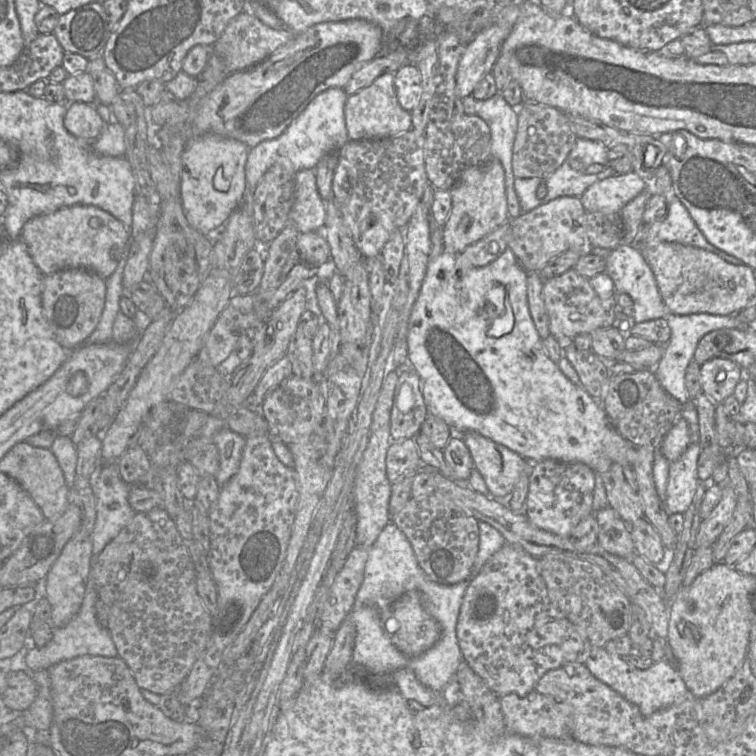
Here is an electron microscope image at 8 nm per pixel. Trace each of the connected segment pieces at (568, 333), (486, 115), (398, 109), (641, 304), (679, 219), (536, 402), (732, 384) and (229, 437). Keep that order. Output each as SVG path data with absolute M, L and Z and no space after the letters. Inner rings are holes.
M570 269L551 279L544 280L542 294L549 316L550 333L557 341L573 340L581 333L591 333L598 328L610 328L615 324L616 297L612 296L607 299L600 298L591 286L590 279L579 275L574 269Z
M501 93L487 100L477 100L476 115L489 126L491 133L490 155L498 159L505 172L505 191L510 219L522 214L517 194L514 189L515 176L512 170L512 149L515 141L518 111L510 106Z
M385 73L370 86L348 96L345 105L345 125L350 140L391 138L412 129L411 112L404 110L397 99L394 74Z
M621 244L611 250L592 247L591 253L605 260L605 273L612 278L616 293L626 293L632 298L634 302L632 318L636 323L664 318L669 314L668 308L660 295L654 273L638 246Z
M675 196L669 202L665 217L643 229L640 245L655 245L659 242L674 242L698 247L718 255L728 263L745 265L740 259L710 244L687 209Z
M507 248L496 260L483 267L473 267L467 271L456 269L457 254L443 251L434 255L428 262L425 278L419 295L412 308L408 323L407 334L407 362L416 371L421 379L424 402L429 415L444 420L453 430L454 435L462 436L467 432L474 431L484 437L506 446L518 453L531 463L537 463L545 459L555 459L563 462L581 462L592 468L596 474L605 473L612 464L633 465L634 446L618 433L611 424L601 403L590 396L583 387L579 387L570 381L545 352L542 338L540 337L532 320L527 300L527 275L528 272L522 267L510 248ZM505 297L514 315L514 326L511 332L497 337L489 336L487 330L491 327L492 320L505 313Z
M712 358L700 366L700 383L703 393L715 403L722 403L733 395L744 371L733 361Z
M226 426L214 436L213 442L220 456L216 480L221 489L239 469L246 438Z

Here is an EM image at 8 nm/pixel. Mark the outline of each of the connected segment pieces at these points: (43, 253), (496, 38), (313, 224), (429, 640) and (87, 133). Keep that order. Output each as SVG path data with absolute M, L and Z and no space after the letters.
M73 205L35 216L25 223L21 238L43 275L67 268L83 268L107 279L130 246L130 232L126 226L93 205Z
M493 24L475 36L459 61L455 88L458 97L471 96L477 83L491 73L511 30L512 27L503 28Z
M303 169L296 173L289 219L300 234L323 231L326 222L326 203L317 189L315 169Z
M417 591L400 596L392 604L390 611L390 618L394 622L399 621L400 628L393 633L386 632L398 650L409 658L422 655L440 639L440 625L424 609Z
M81 102L68 104L63 124L71 135L85 140L96 139L106 125L96 109L96 104Z

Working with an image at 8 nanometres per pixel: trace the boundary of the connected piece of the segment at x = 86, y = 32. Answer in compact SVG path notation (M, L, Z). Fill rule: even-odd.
M92 2L59 15L53 35L66 53L79 54L88 60L102 55L110 35L107 15L102 4Z

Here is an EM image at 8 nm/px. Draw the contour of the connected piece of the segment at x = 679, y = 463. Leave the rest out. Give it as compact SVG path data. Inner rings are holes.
M684 404L680 417L683 417L691 431L691 443L682 456L672 462L666 491L666 508L670 514L684 513L693 501L698 483L698 459L702 450L699 442L699 419L694 405Z

